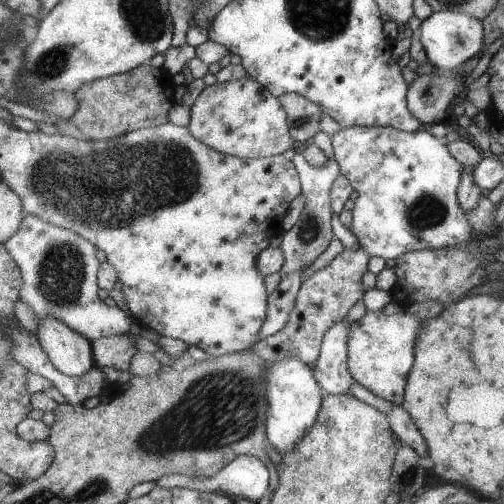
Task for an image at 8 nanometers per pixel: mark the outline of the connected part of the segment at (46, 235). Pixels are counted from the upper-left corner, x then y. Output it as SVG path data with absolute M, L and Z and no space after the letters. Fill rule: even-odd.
M29 216L23 219L19 232L12 236L6 243L9 254L17 261L21 267L24 276L24 287L21 290L20 298L29 305L36 314L39 323L45 318L55 318L61 320L63 324L67 324L69 328L73 328L75 332L83 334L92 343L104 337L117 336L127 334L131 328L131 324L137 322L133 319L130 310L123 311L118 306L107 306L101 298L99 298L98 275L102 264L97 256L99 252L97 246L93 246L89 240L85 240L83 236L75 234L66 228L49 224L45 220L41 220L39 216Z

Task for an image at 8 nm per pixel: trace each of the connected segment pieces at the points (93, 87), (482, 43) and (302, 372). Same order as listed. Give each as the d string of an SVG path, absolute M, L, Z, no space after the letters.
M143 63L125 74L93 80L79 88L74 93L79 100L79 110L70 120L90 140L105 140L153 128L169 122L169 110L175 104L175 87L172 73L164 66Z
M434 11L421 26L423 44L429 61L439 69L454 70L474 56L480 56L486 46L484 22L458 11Z
M285 358L285 360L270 360L267 366L267 402L269 412L267 415L267 436L271 446L279 450L279 455L293 450L305 434L311 429L320 415L325 392L316 380L314 370L307 363L298 358Z

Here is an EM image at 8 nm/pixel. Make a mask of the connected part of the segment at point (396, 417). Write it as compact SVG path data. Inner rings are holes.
M392 404L387 413L391 429L400 444L412 447L421 457L427 456L427 442L403 405Z

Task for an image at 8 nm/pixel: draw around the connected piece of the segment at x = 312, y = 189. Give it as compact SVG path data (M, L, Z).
M299 150L292 158L293 164L297 166L300 172L302 182L302 192L307 196L306 210L303 210L299 222L291 230L285 231L282 236L280 246L286 254L286 262L282 268L285 274L299 274L299 270L309 267L331 244L334 239L333 235L333 208L331 208L331 190L333 190L333 182L337 180L337 176L342 174L341 163L336 158L330 158L325 166L313 166Z

